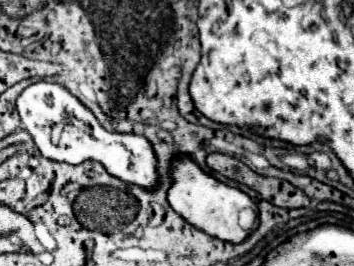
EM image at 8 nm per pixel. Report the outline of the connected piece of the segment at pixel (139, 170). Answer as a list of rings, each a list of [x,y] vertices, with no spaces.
[[[38,81],[28,85],[16,99],[16,109],[24,129],[32,135],[38,151],[52,161],[78,165],[82,161],[98,161],[112,177],[134,183],[146,189],[156,187],[156,155],[146,137],[136,133],[110,133],[106,131],[92,111],[84,107],[68,89],[58,83]]]

